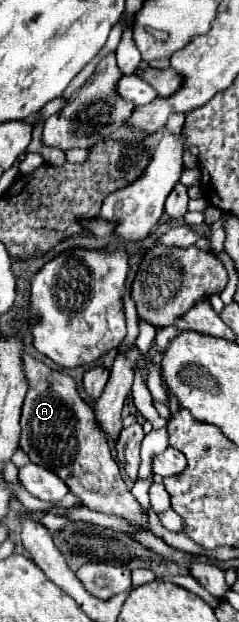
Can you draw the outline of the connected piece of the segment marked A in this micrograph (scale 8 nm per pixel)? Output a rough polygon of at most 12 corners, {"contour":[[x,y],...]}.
{"contour":[[24,355],[20,449],[149,530],[72,377]]}

